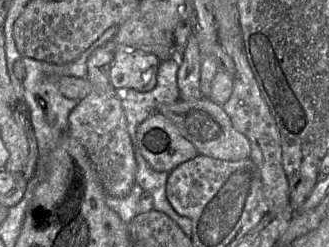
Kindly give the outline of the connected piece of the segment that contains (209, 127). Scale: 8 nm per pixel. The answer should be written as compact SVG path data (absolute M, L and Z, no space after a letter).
M202 97L196 100L179 98L173 103L161 104L156 112L168 118L181 135L195 146L199 155L226 161L238 161L250 156L249 139L233 127L222 106L209 98Z

